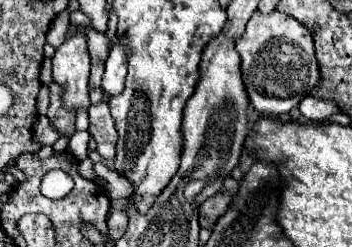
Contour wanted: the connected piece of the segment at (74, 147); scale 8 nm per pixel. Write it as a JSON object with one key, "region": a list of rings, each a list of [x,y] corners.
{"region":[[[73,133],[73,137],[69,139],[67,151],[71,155],[75,155],[77,159],[85,159],[87,157],[87,143],[89,143],[89,133]]]}

